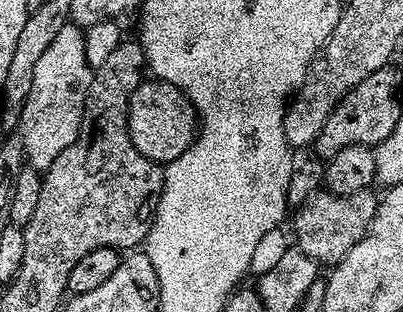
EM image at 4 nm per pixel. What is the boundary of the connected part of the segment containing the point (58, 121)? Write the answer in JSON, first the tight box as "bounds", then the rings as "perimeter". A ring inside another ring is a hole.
{"bounds":[18,22,93,170],"perimeter":[[[68,22],[55,35],[42,58],[35,63],[31,83],[26,88],[18,134],[22,138],[27,163],[46,170],[80,136],[84,103],[92,81],[93,65],[88,65],[88,48],[84,45],[85,29]]]}

